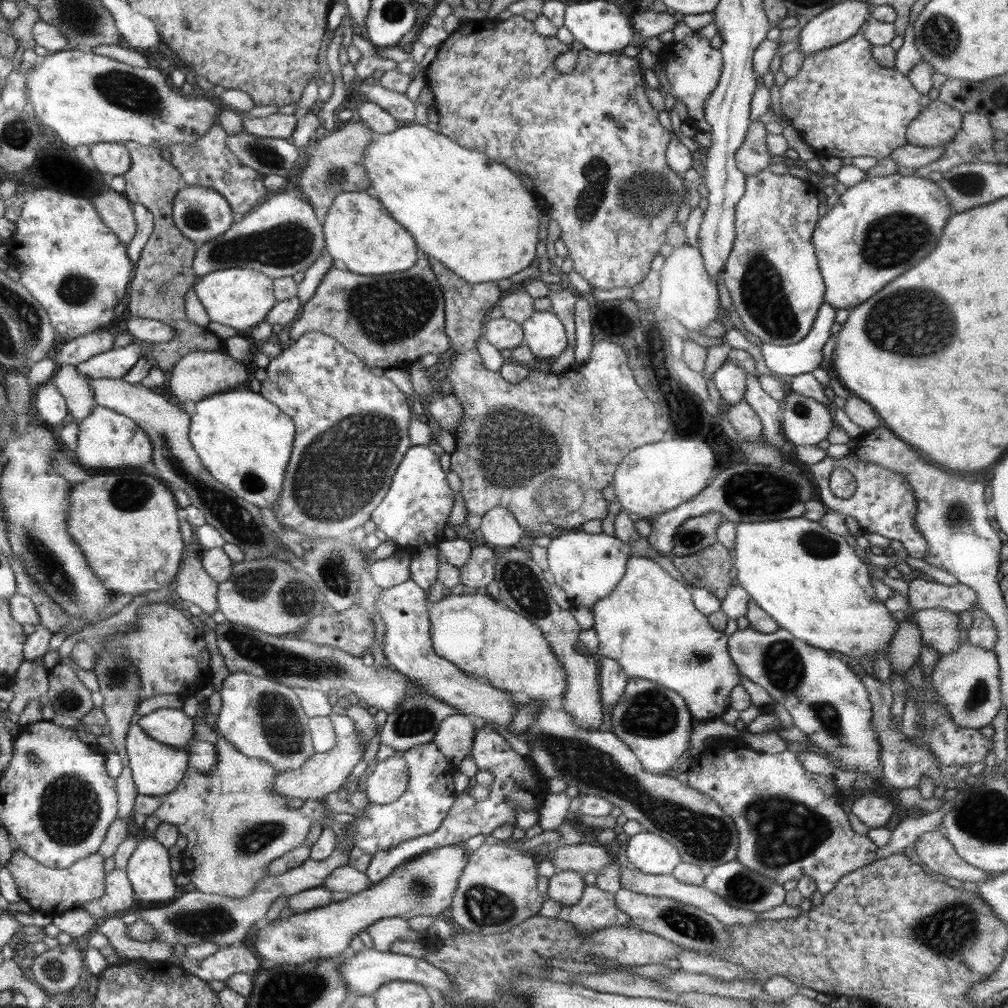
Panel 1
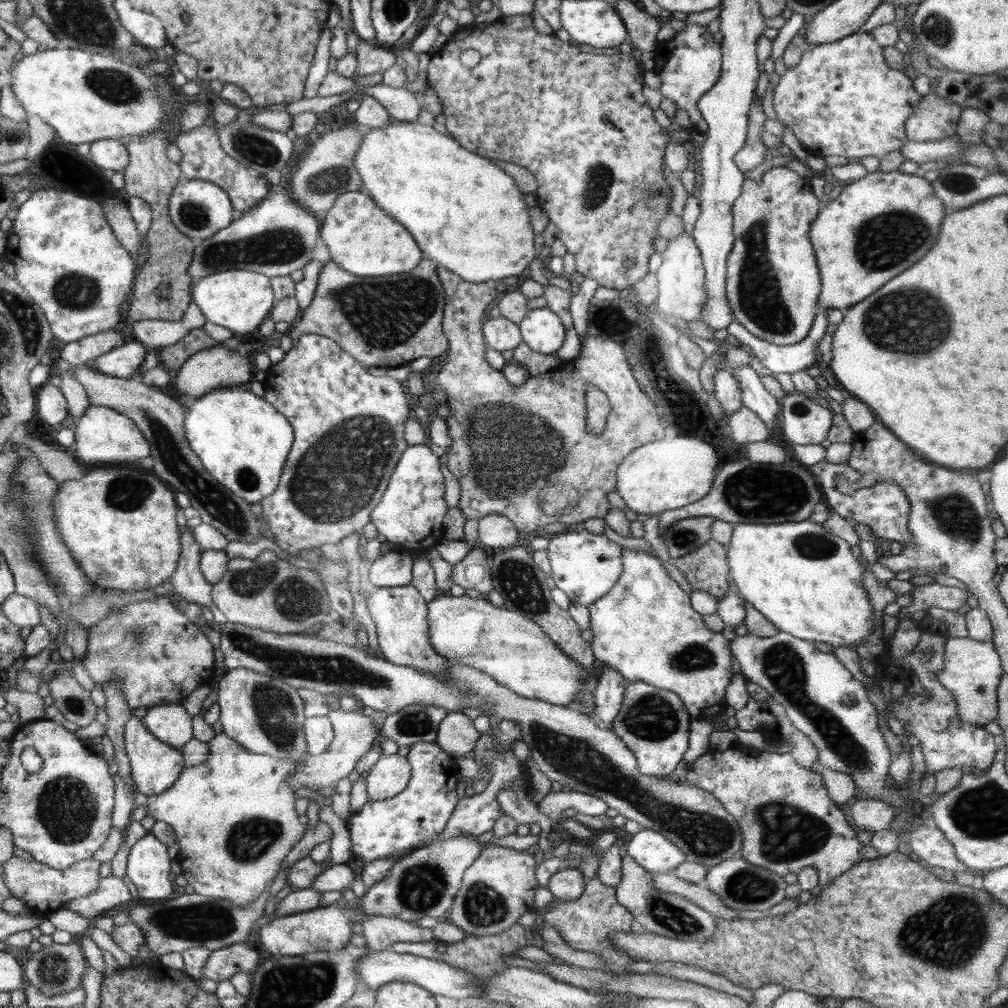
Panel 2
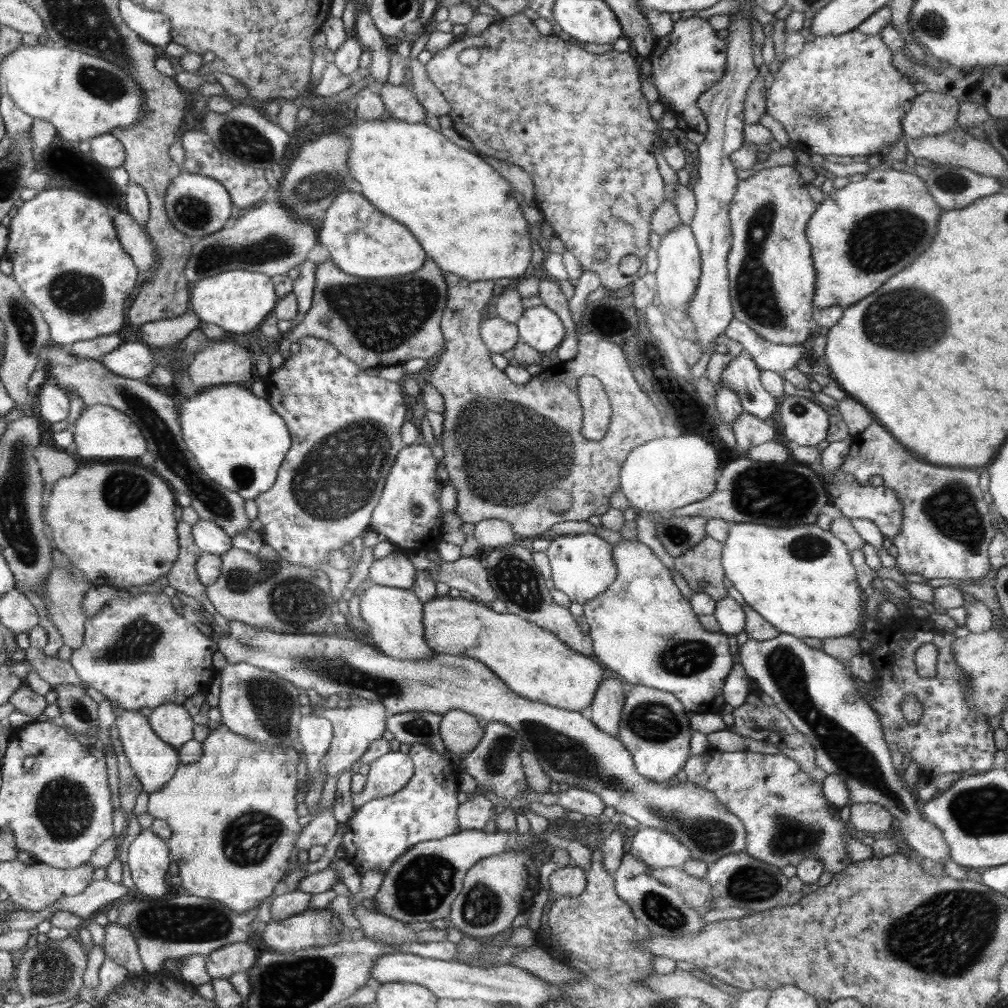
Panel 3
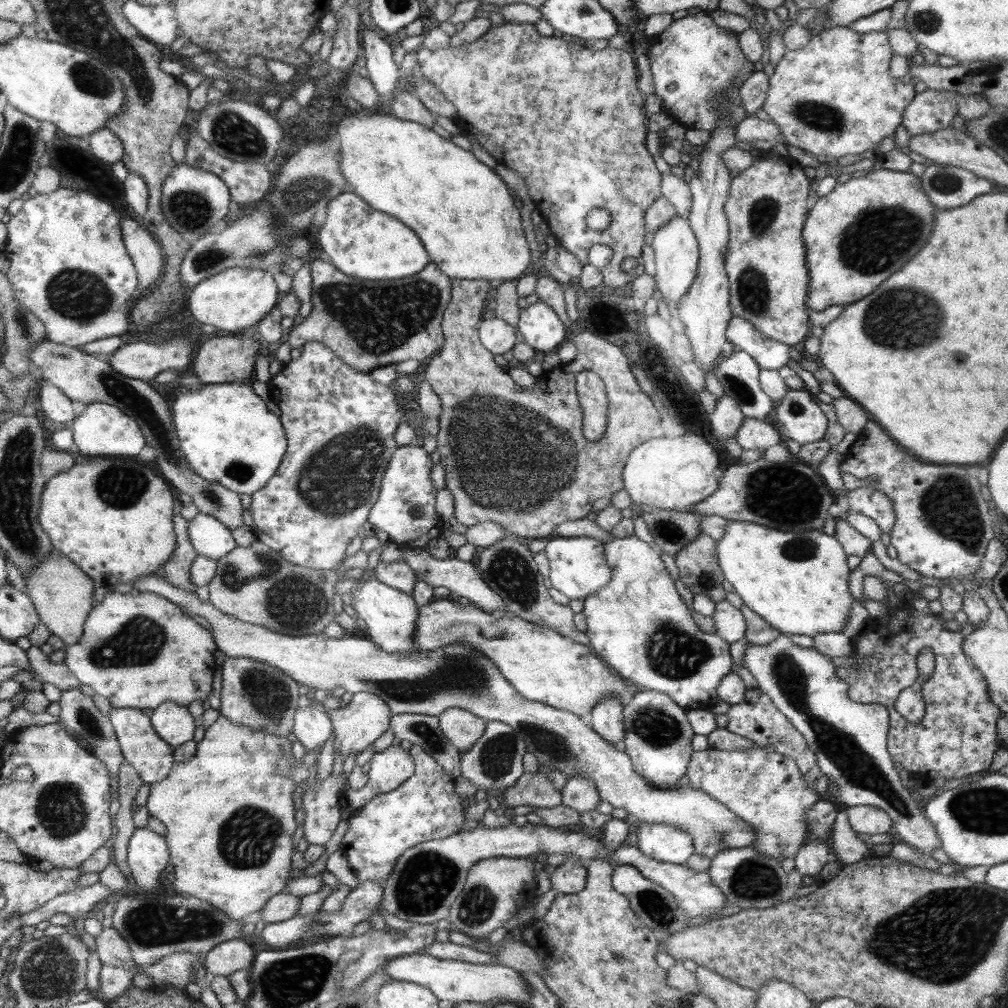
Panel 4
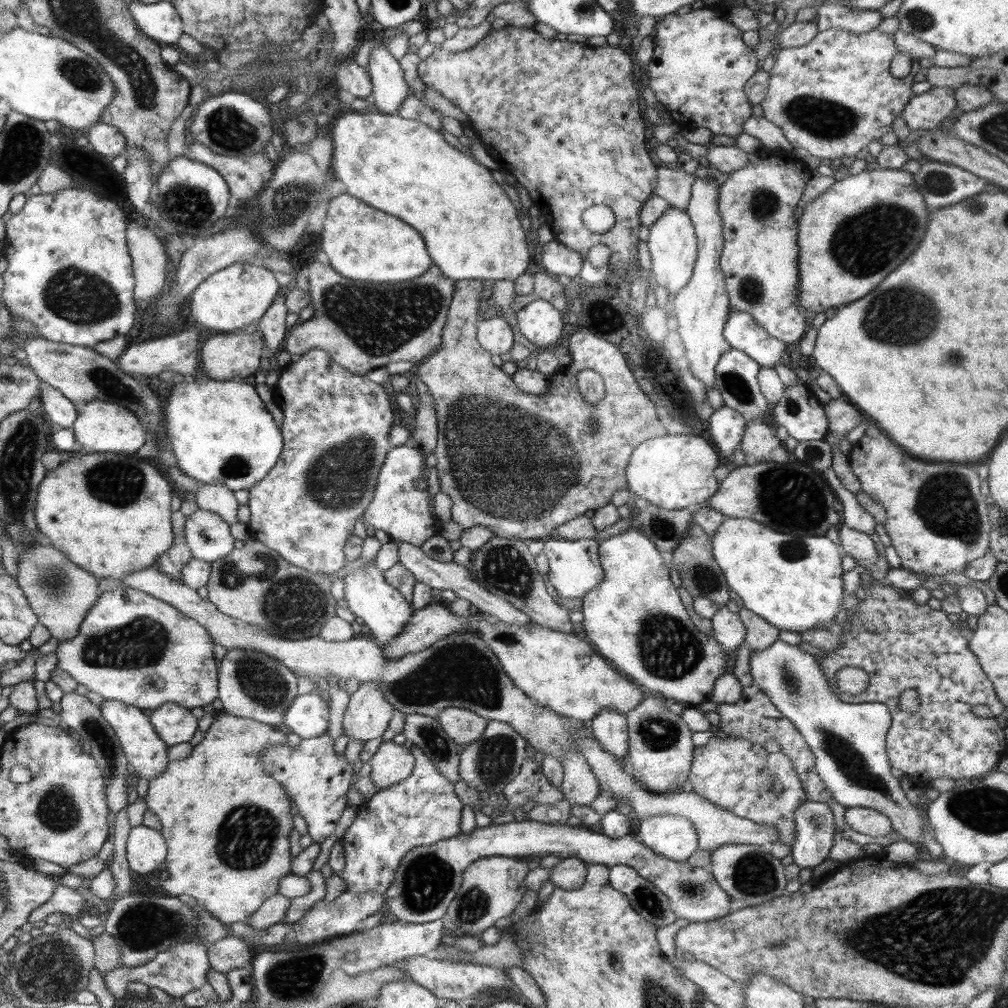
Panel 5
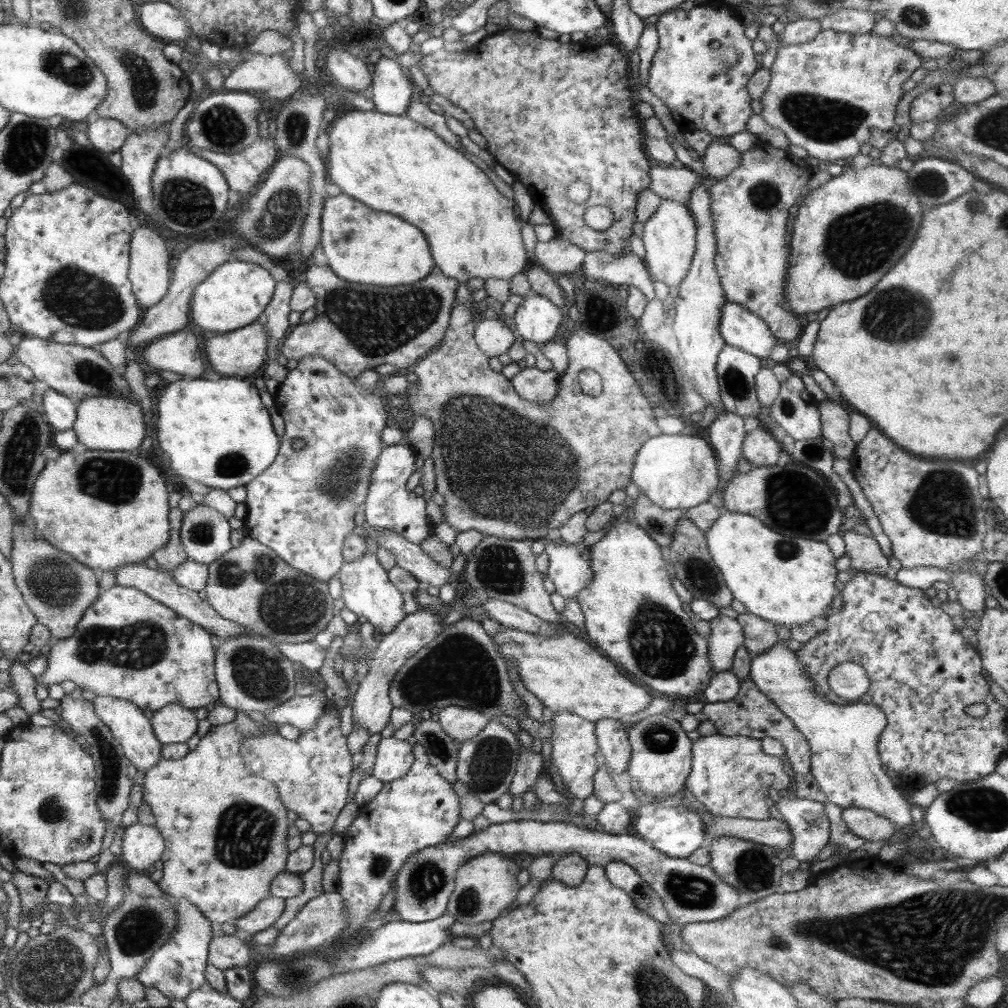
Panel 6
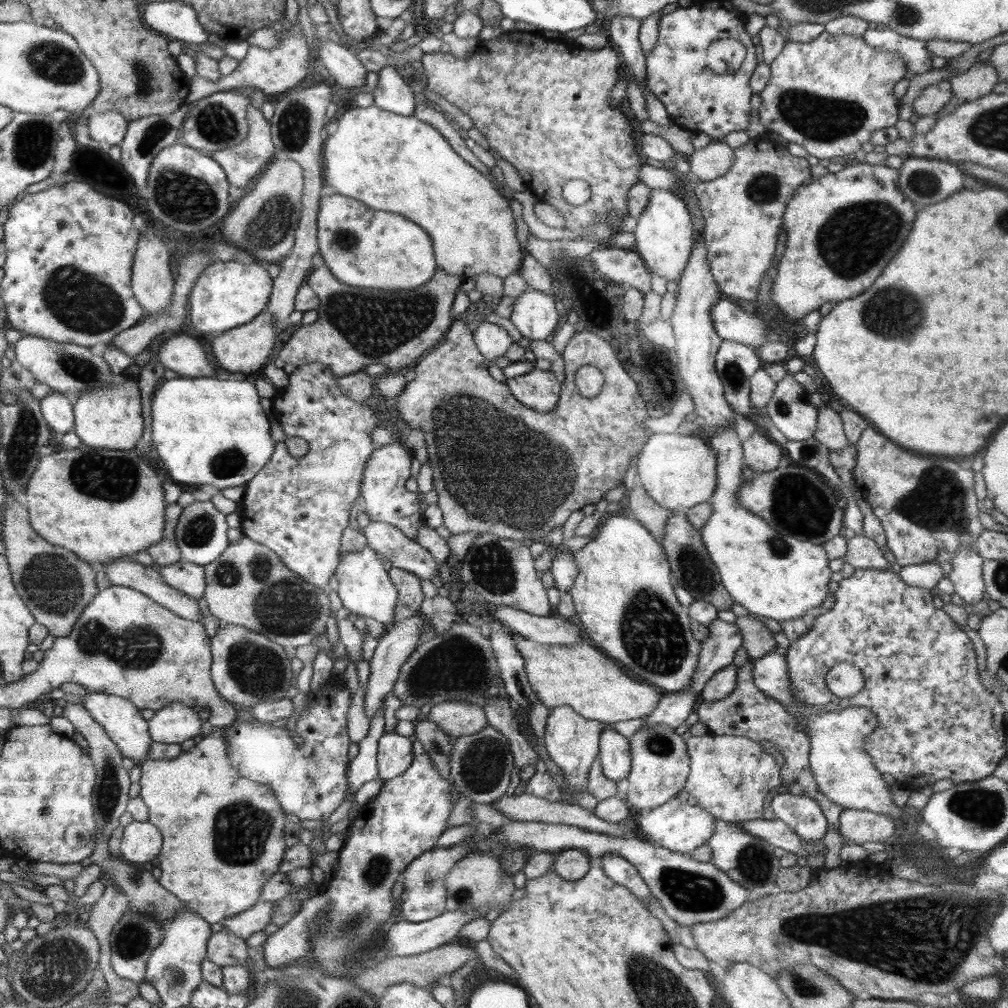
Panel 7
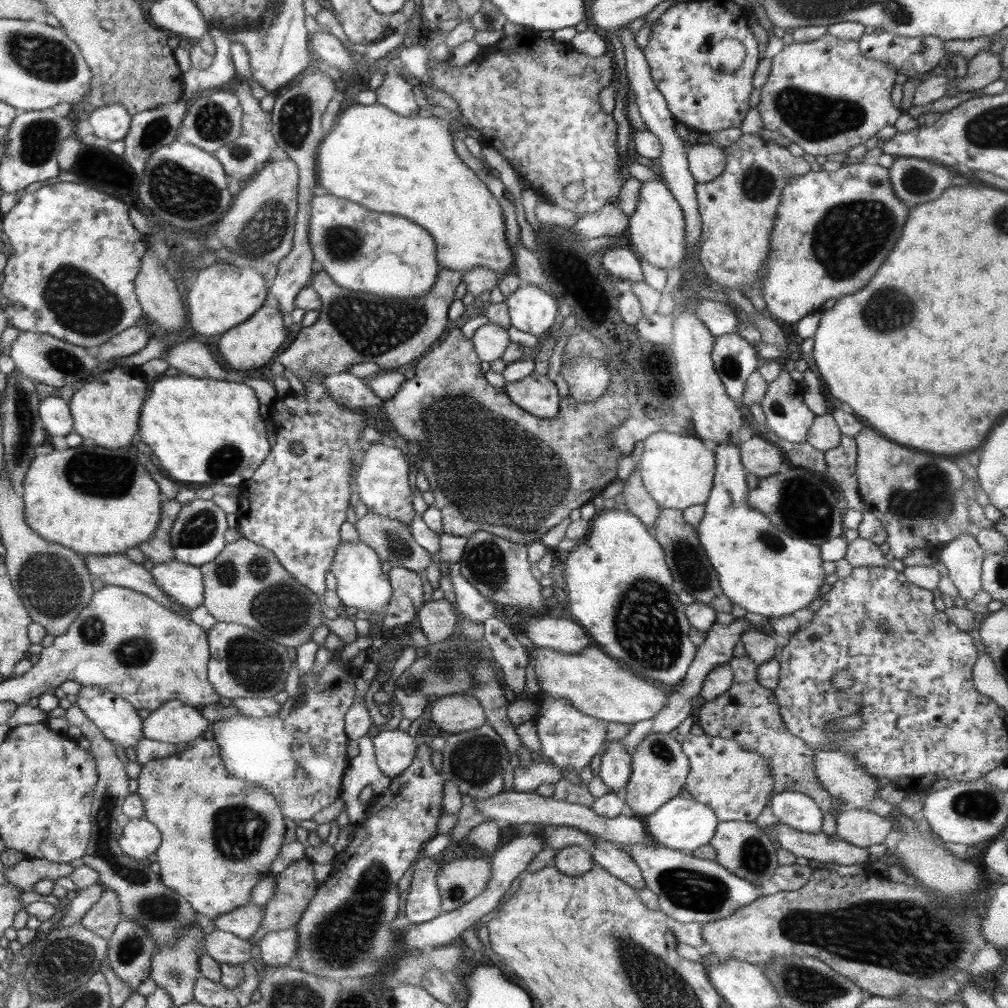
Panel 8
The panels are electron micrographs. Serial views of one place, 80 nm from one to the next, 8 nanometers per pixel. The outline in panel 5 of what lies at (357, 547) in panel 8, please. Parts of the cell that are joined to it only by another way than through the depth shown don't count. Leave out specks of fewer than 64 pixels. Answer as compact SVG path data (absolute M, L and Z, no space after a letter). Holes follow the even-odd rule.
M372 563L370 567L366 564L357 566L348 571L343 577L345 582L345 600L348 602L349 610L355 614L361 624L368 626L374 641L384 645L400 635L404 624L409 622L414 609L407 601L407 598L395 587L386 582L383 570Z

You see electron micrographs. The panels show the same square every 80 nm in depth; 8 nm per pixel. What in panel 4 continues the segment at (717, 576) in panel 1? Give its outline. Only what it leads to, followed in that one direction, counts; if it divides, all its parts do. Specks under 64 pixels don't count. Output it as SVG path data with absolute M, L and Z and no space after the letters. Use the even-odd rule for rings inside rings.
M700 531L698 538L689 542L674 560L679 570L679 579L693 592L720 602L726 598L722 587L723 570L717 557L717 541Z

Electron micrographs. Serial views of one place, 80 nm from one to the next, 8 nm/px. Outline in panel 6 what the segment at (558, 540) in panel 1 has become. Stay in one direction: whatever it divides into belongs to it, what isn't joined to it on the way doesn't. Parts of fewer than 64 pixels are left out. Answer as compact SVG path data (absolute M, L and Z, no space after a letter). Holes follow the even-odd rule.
M545 541L545 553L549 558L547 576L552 580L556 592L566 598L574 598L588 582L593 580L593 570L589 563L591 546L585 543L570 545L562 541Z

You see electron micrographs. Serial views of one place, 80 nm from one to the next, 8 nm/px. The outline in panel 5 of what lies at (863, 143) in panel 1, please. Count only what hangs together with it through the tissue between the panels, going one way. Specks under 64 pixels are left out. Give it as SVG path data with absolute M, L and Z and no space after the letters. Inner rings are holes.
M879 28L856 34L849 30L828 29L818 34L806 45L780 49L769 72L769 87L761 102L764 116L780 127L794 148L804 148L812 156L829 163L834 158L856 156L872 140L892 130L893 122L901 116L907 102L914 95L911 89L914 76L922 70L918 58L912 58L912 72L896 78L890 72L890 60L898 54L893 35Z

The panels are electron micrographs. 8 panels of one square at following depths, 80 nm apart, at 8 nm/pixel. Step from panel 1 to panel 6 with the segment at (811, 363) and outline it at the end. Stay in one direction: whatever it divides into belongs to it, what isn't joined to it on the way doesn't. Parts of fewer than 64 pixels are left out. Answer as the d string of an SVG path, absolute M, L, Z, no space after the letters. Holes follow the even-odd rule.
M735 302L724 303L719 329L725 345L740 348L766 365L770 351L779 342L764 319Z

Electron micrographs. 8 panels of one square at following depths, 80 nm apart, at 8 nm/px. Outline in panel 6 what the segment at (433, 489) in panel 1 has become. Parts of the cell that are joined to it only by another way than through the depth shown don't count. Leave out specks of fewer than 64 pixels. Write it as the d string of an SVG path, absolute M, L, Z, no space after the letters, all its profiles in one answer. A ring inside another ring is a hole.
M407 443L382 449L370 477L361 518L374 529L390 529L410 542L420 544L431 533L434 534L434 526L426 519L426 501L420 496L420 491L406 490L406 483L416 470L416 457L417 454Z

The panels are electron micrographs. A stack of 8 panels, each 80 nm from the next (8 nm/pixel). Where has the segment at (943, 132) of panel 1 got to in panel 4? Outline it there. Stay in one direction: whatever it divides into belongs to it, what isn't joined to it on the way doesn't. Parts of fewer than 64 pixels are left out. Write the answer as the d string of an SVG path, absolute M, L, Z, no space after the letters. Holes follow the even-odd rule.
M926 88L916 93L904 109L901 125L912 137L952 126L952 119L957 114L956 97L956 93L948 90Z

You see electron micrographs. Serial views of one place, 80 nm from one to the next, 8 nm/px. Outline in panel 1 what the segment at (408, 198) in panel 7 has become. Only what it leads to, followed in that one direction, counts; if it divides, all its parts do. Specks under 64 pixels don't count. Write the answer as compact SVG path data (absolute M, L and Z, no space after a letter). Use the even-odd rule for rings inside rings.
M401 123L394 132L373 133L372 143L365 148L364 166L376 198L410 232L420 252L442 262L466 282L478 284L510 278L536 258L541 217L536 197L522 186L517 174L490 160L485 152L468 150L427 125Z

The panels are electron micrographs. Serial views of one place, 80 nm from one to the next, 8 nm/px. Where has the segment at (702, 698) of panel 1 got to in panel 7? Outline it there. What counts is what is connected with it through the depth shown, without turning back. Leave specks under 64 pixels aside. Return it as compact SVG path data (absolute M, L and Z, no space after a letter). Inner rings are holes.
M627 512L606 516L594 540L573 552L579 570L569 590L588 638L633 677L665 694L691 685L701 642L691 631L691 618L674 596L674 578L666 553L638 520Z

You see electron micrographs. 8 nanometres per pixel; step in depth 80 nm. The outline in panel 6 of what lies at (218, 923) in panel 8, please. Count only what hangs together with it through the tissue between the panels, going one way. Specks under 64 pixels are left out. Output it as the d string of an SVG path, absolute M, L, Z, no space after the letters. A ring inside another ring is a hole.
M268 897L258 902L258 904L242 918L234 921L238 930L244 930L248 934L266 930L272 927L274 922L282 916L284 912L285 899L280 897Z

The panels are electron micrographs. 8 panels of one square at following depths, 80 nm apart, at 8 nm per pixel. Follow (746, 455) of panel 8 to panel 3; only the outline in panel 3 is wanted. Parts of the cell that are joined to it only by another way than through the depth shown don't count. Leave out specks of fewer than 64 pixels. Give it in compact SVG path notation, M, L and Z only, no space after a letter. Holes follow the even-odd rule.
M742 412L731 424L739 451L776 440L776 424L763 421L761 418Z

